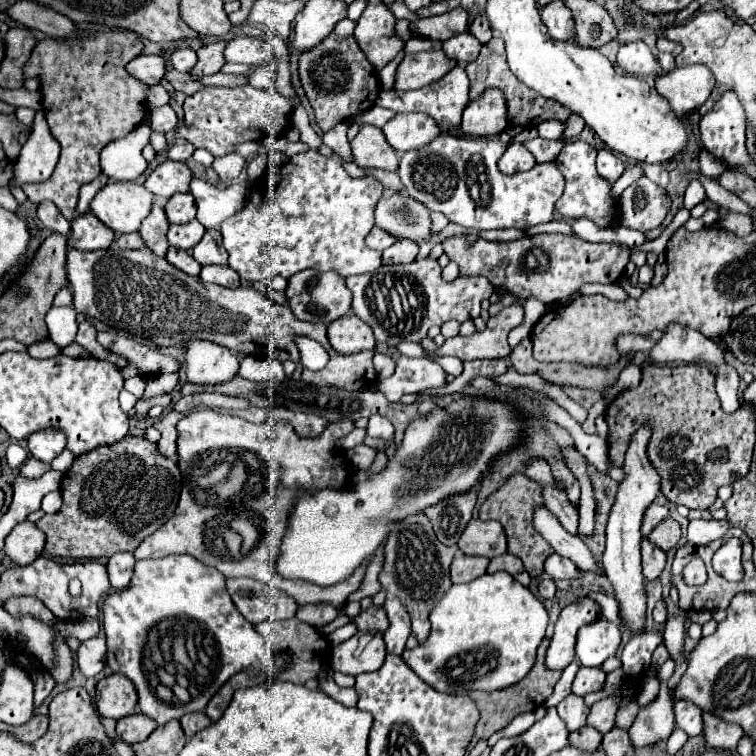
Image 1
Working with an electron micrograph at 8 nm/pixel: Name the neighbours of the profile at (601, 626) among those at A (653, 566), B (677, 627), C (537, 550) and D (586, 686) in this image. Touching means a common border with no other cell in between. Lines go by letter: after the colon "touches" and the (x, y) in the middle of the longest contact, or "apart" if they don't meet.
A: apart
B: apart
C: apart
D: touches (589, 666)

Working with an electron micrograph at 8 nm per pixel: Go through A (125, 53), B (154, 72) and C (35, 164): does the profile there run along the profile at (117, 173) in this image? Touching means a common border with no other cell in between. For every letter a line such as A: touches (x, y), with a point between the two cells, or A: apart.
A: touches (112, 141)
B: apart
C: apart

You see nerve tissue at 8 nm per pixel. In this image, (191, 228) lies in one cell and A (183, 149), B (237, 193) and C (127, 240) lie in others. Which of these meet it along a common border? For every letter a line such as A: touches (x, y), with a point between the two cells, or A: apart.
A: apart
B: touches (201, 223)
C: apart

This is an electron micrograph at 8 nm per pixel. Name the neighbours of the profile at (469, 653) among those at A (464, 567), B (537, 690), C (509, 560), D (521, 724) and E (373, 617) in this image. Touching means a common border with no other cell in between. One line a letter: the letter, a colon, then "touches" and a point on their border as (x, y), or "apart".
A: touches (470, 581)
B: touches (504, 687)
C: touches (511, 575)
D: apart
E: apart

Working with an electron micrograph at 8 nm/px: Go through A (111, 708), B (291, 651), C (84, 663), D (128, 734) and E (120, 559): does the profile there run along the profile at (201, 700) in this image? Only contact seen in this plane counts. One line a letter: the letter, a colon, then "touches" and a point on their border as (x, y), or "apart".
A: touches (133, 685)
B: touches (243, 668)
C: touches (106, 647)
D: touches (149, 717)
E: touches (131, 578)

